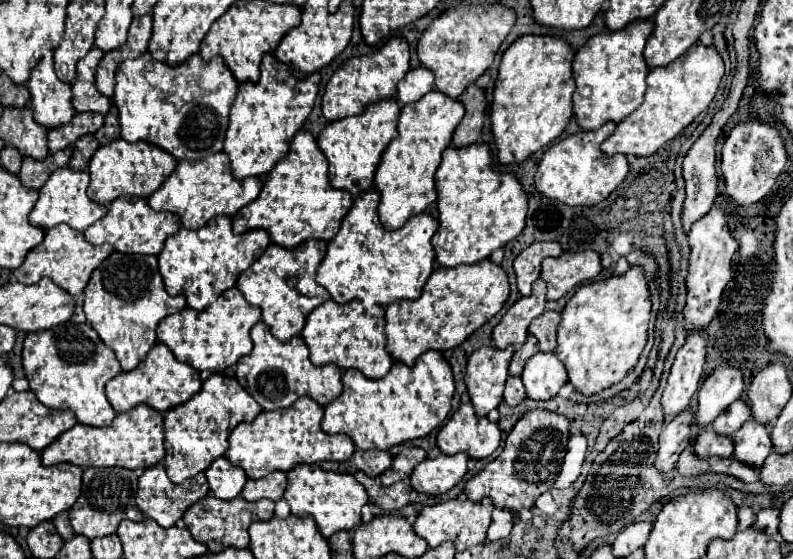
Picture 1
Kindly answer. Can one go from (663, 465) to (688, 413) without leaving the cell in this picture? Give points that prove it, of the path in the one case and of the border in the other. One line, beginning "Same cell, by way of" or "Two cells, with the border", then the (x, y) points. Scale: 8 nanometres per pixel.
Same cell, by way of (675, 425)

